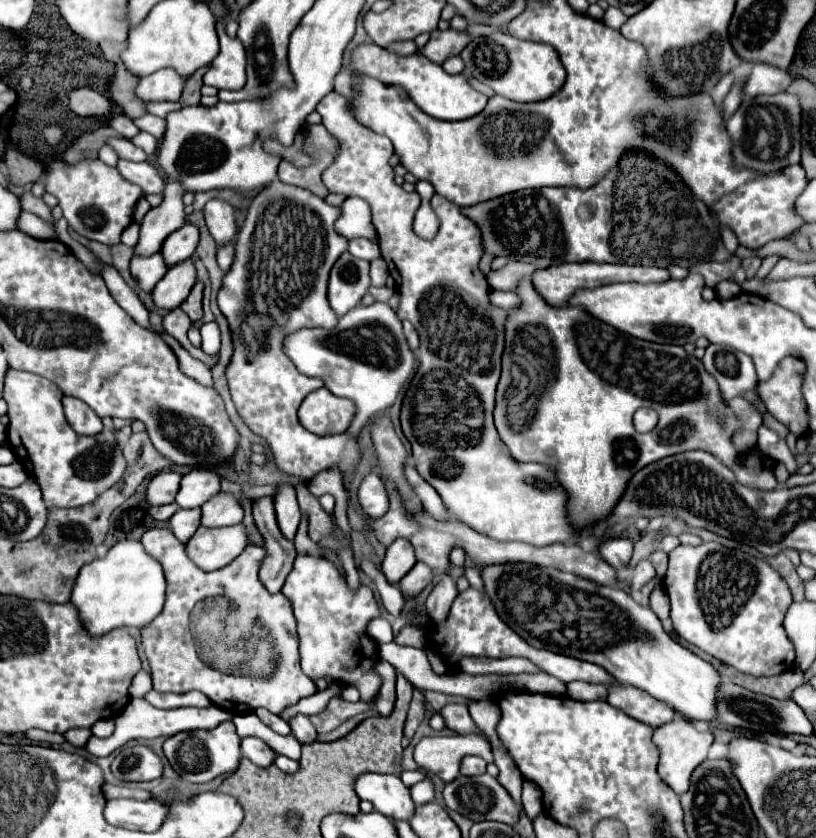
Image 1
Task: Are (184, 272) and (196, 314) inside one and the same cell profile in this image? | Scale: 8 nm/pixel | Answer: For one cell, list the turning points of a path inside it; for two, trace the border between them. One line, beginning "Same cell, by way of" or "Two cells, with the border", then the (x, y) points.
Two cells, with the border (180, 307), (181, 304), (187, 299), (190, 290), (194, 287), (194, 284), (197, 282), (197, 280)

